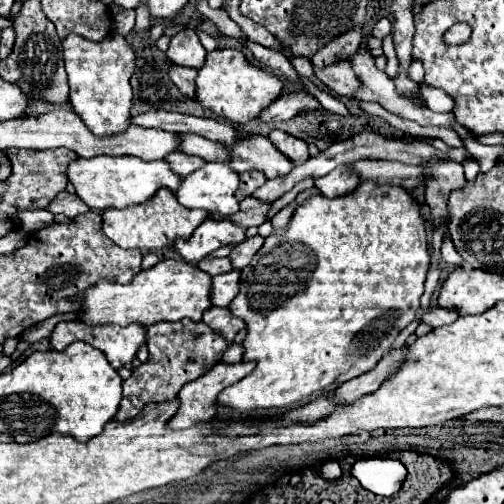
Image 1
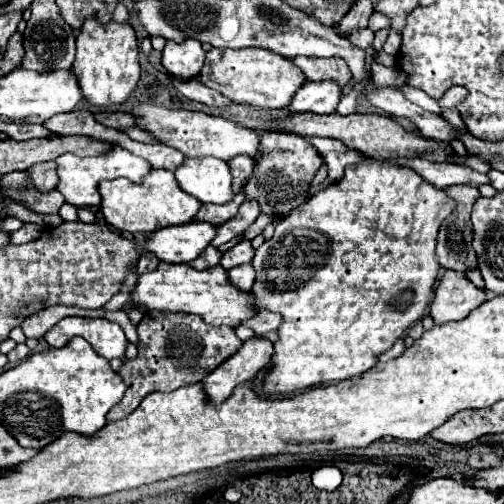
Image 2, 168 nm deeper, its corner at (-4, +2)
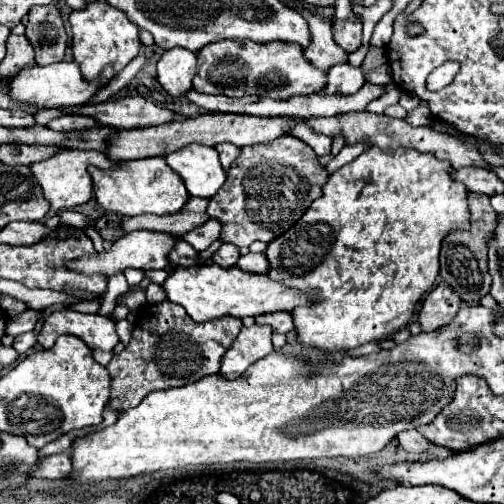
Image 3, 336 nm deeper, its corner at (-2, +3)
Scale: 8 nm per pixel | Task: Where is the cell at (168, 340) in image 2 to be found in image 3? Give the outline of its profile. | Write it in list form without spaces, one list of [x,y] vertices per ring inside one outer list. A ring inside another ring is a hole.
[[[166,300],[160,302],[160,304],[142,306],[136,314],[136,324],[134,324],[130,344],[120,354],[114,354],[114,358],[106,366],[110,376],[112,376],[112,396],[110,396],[108,406],[116,412],[124,412],[128,408],[138,406],[148,392],[184,386],[184,384],[196,382],[204,376],[218,374],[220,372],[220,360],[222,360],[224,352],[236,340],[240,330],[242,330],[242,320],[238,320],[238,318],[218,318],[218,322],[200,324],[200,322],[194,322],[182,306],[166,302]]]

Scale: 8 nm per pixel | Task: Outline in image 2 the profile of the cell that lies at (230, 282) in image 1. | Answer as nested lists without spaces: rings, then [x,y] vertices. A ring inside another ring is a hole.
[[[246,263],[246,265],[240,265],[240,267],[234,267],[228,271],[228,277],[232,283],[236,283],[238,289],[242,291],[250,291],[252,289],[252,283],[256,279],[256,271],[252,267],[252,263]]]

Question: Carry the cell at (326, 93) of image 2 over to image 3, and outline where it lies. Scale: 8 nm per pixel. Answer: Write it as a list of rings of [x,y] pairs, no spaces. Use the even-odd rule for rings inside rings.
[[[350,64],[346,66],[334,66],[328,72],[328,82],[324,86],[324,94],[354,94],[360,86],[364,84],[364,76],[360,68],[352,68]]]

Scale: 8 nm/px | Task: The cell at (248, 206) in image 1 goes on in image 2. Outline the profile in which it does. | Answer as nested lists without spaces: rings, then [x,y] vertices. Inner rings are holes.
[[[236,193],[232,203],[222,203],[222,205],[202,203],[196,219],[192,219],[192,221],[206,221],[206,223],[212,223],[212,225],[220,225],[220,223],[224,223],[224,221],[228,221],[230,217],[236,215],[242,201],[244,201],[244,193]]]

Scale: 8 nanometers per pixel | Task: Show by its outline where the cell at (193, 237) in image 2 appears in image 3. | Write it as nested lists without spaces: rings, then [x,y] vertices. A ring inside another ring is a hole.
[[[138,230],[138,232],[128,232],[126,236],[122,236],[118,242],[112,244],[110,252],[106,250],[104,254],[94,254],[90,258],[82,258],[78,262],[70,262],[70,266],[74,266],[74,270],[82,270],[84,274],[94,274],[94,272],[102,272],[106,276],[122,272],[124,268],[140,268],[140,270],[154,270],[154,268],[168,268],[168,254],[176,248],[176,242],[180,238],[174,234],[166,234],[166,232],[152,232],[152,230]]]

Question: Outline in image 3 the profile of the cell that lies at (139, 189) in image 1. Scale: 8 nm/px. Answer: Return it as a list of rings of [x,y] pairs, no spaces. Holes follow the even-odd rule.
[[[62,150],[56,156],[42,160],[32,168],[32,174],[36,176],[38,184],[44,190],[46,200],[52,204],[52,214],[64,208],[74,208],[80,204],[86,204],[92,198],[92,184],[88,184],[88,166],[96,166],[100,170],[108,170],[118,166],[118,162],[112,162],[98,150]]]

